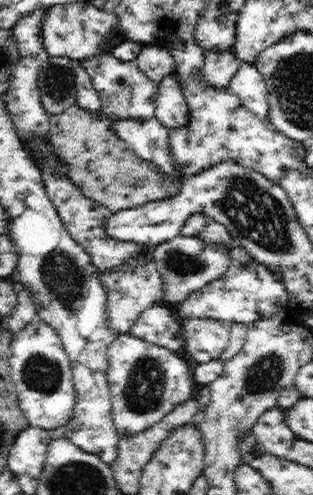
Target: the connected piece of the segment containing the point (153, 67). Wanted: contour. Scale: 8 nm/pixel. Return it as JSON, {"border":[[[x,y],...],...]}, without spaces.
{"border":[[[156,44],[143,46],[134,61],[139,70],[157,84],[163,77],[176,70],[171,53],[165,47],[158,47]]]}

